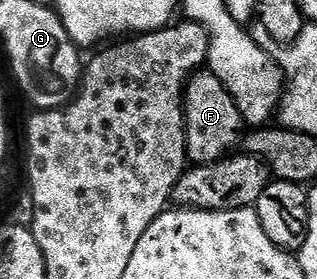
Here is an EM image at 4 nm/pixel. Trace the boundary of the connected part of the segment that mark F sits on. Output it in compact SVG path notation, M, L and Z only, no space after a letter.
M198 71L185 87L185 155L194 166L224 161L238 148L243 137L243 122L235 99L208 71Z

